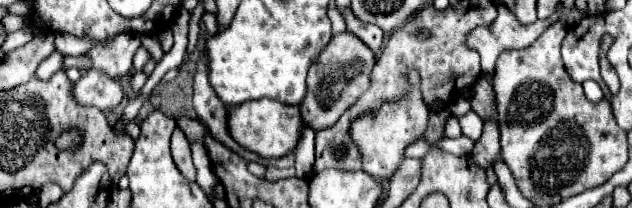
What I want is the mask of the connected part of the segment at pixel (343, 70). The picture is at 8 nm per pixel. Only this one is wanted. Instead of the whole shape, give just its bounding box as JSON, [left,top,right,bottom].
[300,30,376,130]

